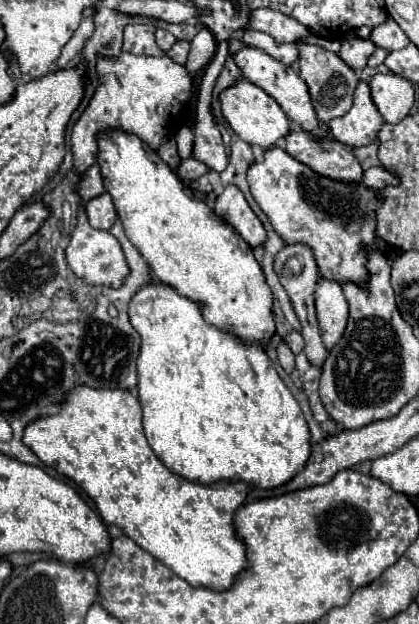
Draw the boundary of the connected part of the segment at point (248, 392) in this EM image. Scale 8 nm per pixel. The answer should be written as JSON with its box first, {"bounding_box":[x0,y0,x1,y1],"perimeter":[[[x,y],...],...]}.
{"bounding_box":[129,279,311,489],"perimeter":[[[151,279],[147,285],[143,285],[129,301],[129,321],[141,337],[141,347],[139,347],[139,357],[137,357],[137,387],[139,387],[139,401],[143,407],[145,437],[147,437],[151,449],[155,451],[155,455],[161,459],[161,463],[167,465],[167,469],[171,469],[173,473],[177,473],[189,481],[199,481],[203,485],[209,485],[209,483],[221,481],[221,479],[243,479],[245,483],[257,485],[261,489],[281,487],[303,469],[303,463],[307,461],[307,455],[311,451],[307,421],[301,413],[299,403],[295,401],[295,397],[291,395],[287,385],[277,375],[271,359],[267,357],[265,349],[259,343],[251,343],[251,347],[247,347],[247,343],[241,341],[239,337],[235,337],[233,333],[225,333],[219,327],[207,323],[203,319],[201,305],[197,301],[191,301],[189,297],[179,295],[171,285],[165,285],[157,279]]]}

